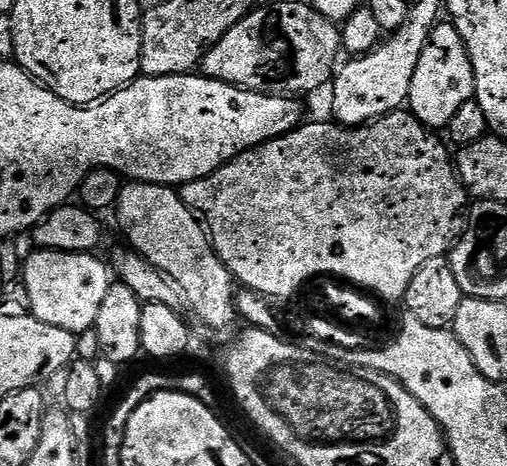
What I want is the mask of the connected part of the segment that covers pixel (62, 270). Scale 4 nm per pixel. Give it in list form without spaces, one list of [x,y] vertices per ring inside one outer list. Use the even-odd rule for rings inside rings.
[[[63,250],[33,251],[34,255],[22,270],[22,282],[26,285],[26,298],[30,301],[29,313],[44,324],[64,328],[75,336],[93,330],[96,316],[100,316],[100,304],[108,296],[112,284],[112,270],[93,253],[77,254]]]

